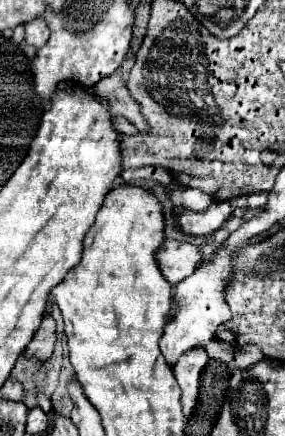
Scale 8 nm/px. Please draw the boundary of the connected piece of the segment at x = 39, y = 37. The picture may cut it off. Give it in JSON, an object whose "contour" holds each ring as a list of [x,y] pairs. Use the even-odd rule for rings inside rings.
{"contour":[[[42,16],[26,24],[26,44],[34,46],[34,48],[42,48],[46,44],[48,36],[50,36],[50,30]]]}

